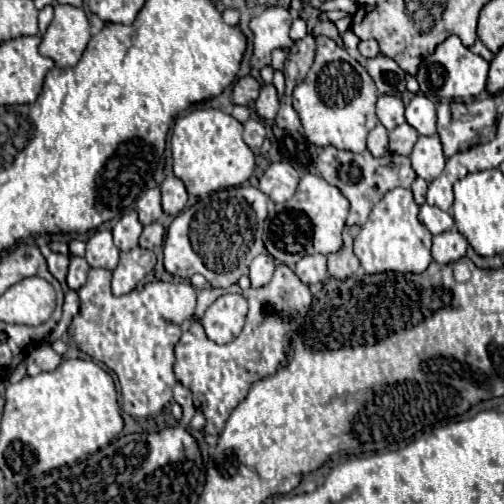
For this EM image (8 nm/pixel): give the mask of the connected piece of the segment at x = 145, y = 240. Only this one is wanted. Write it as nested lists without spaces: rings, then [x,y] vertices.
[[[150,223],[144,227],[142,235],[140,235],[140,247],[144,249],[154,249],[154,247],[160,247],[164,241],[164,227],[162,223]]]

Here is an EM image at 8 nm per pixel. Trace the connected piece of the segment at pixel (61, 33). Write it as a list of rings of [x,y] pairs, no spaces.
[[[56,5],[54,19],[42,35],[40,53],[50,57],[56,67],[74,67],[90,41],[90,25],[82,9]]]

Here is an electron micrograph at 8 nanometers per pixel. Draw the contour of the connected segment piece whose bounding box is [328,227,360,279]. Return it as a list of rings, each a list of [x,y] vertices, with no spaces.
[[[348,227],[344,229],[344,245],[340,251],[328,255],[328,273],[336,279],[346,279],[360,269],[360,261],[352,251],[352,235]]]

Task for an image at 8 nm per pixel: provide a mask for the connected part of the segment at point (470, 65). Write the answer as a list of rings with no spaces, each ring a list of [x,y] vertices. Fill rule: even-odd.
[[[450,35],[444,43],[440,43],[434,49],[432,55],[422,59],[416,79],[420,83],[420,91],[426,97],[432,97],[432,99],[434,97],[436,99],[440,99],[440,97],[442,99],[458,99],[460,97],[462,101],[468,101],[486,89],[488,69],[490,69],[490,63],[486,59],[482,59],[480,55],[476,55],[468,47],[464,47],[456,35]]]

